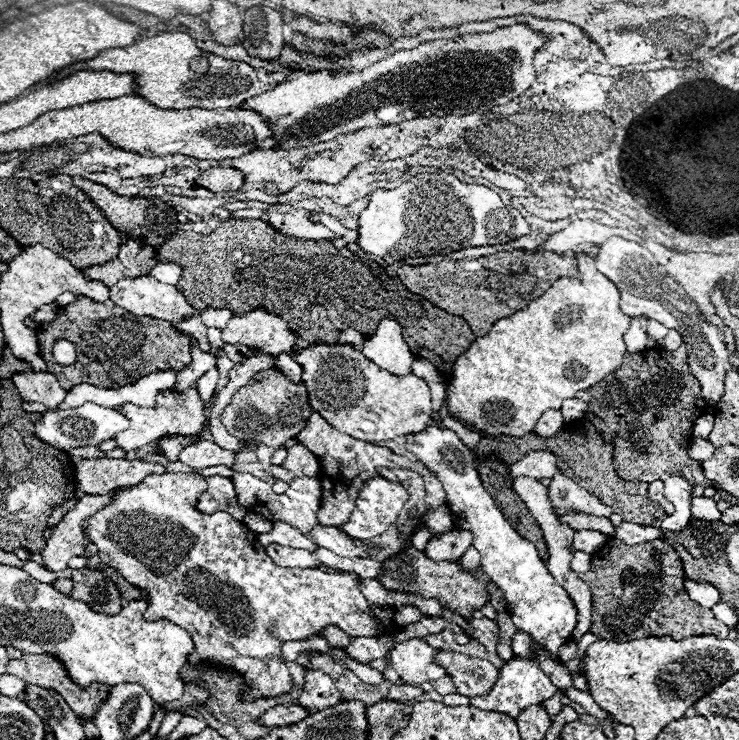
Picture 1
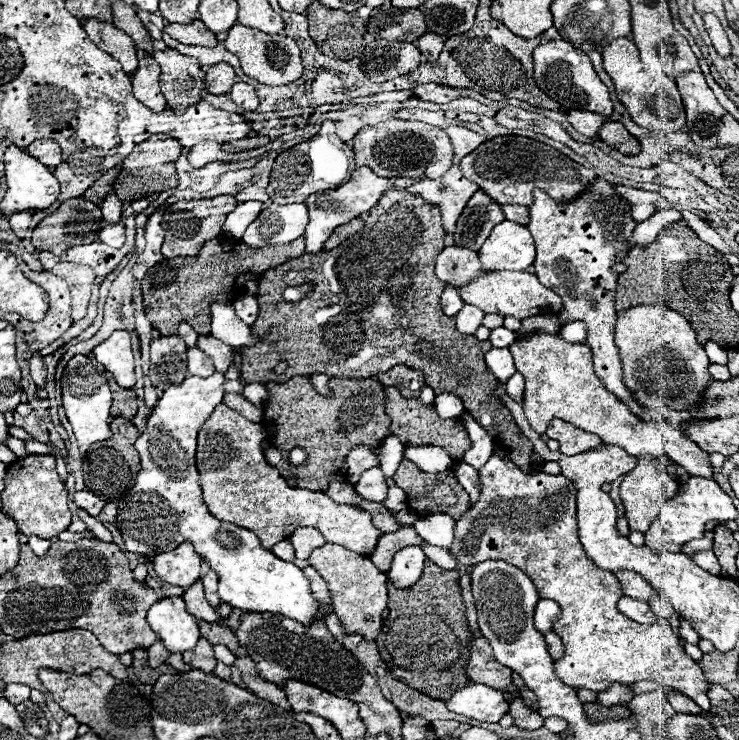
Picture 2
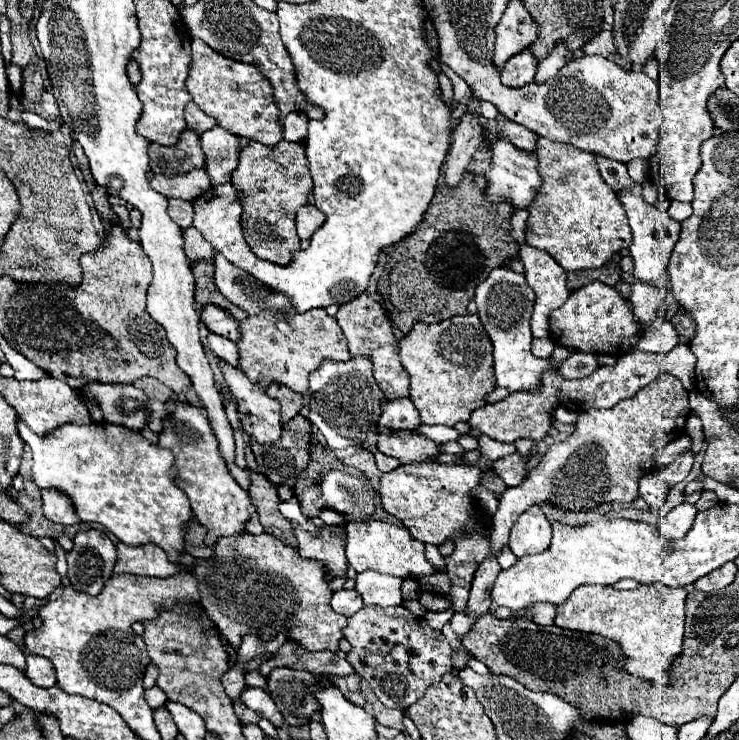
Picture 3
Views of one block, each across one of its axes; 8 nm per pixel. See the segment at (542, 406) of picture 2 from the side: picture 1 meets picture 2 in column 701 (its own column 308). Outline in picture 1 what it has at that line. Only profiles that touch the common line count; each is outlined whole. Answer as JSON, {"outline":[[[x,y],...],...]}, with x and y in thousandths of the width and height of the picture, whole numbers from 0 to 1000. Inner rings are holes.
{"outline":[[[406,599],[390,605],[390,619],[387,619],[387,624],[382,630],[387,635],[398,638],[401,645],[430,645],[430,619]]]}

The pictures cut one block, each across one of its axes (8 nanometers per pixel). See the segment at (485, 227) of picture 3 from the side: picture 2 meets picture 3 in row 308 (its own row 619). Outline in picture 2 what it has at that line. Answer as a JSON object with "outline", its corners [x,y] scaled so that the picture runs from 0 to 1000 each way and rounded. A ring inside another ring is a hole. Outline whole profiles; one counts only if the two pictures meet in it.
{"outline":[[[578,758],[568,784],[558,795],[541,797],[525,786],[525,824],[528,832],[520,838],[509,870],[536,919],[576,935],[587,946],[606,946],[617,932],[636,924],[628,911],[628,895],[636,881],[636,849],[617,770],[601,770]]]}

